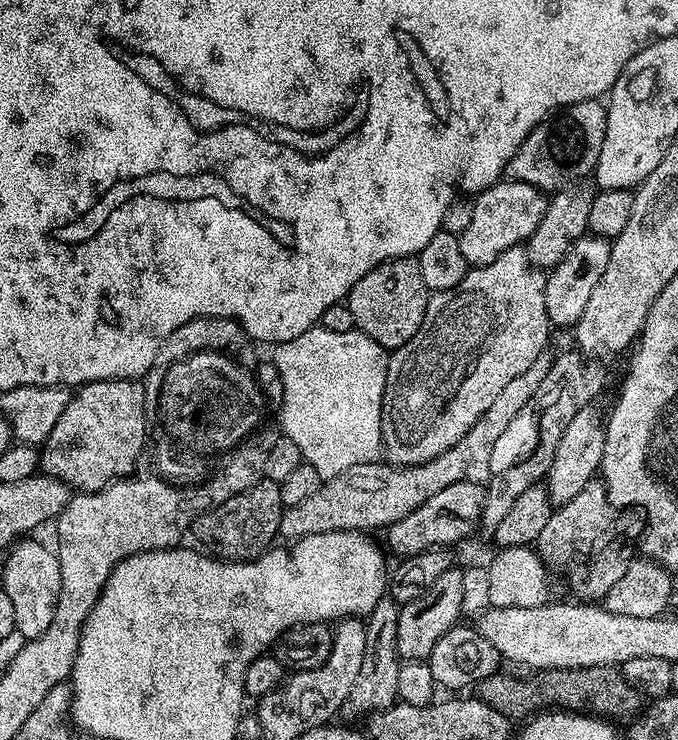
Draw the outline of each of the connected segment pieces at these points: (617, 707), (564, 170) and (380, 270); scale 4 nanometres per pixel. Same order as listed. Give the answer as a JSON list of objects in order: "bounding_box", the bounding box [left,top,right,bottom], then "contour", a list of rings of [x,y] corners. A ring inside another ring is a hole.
[{"bounding_box":[478,666,642,722],"contour":[[[586,666],[585,668],[546,668],[533,671],[528,676],[507,676],[501,670],[478,685],[478,698],[486,706],[498,710],[508,721],[527,721],[549,710],[574,712],[578,716],[607,718],[612,722],[631,722],[642,711],[642,694],[630,682],[626,682],[619,667]]]},{"bounding_box":[506,99,608,194],"contour":[[[599,99],[569,104],[543,120],[518,146],[506,169],[509,180],[526,182],[545,194],[557,192],[576,180],[591,177],[596,171],[598,154],[602,154],[602,138],[606,138],[608,109]]]},{"bounding_box":[346,256,429,350],"contour":[[[399,256],[396,260],[388,260],[385,264],[380,264],[374,270],[370,270],[370,274],[366,274],[349,290],[346,303],[350,314],[354,314],[356,328],[365,332],[370,338],[374,338],[374,342],[378,342],[385,350],[393,350],[410,342],[410,338],[414,338],[414,334],[418,334],[418,330],[422,326],[422,318],[426,318],[429,295],[426,282],[422,282],[419,259],[411,256]]]}]

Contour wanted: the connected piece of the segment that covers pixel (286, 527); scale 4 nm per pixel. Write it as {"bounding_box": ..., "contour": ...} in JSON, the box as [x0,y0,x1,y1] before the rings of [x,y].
{"bounding_box":[280,355,552,542],"contour":[[[551,355],[539,356],[524,373],[518,374],[518,378],[506,382],[506,387],[499,392],[498,398],[494,398],[494,406],[490,406],[490,410],[486,410],[486,414],[482,414],[482,418],[478,418],[478,422],[474,422],[474,426],[470,426],[470,430],[466,430],[464,437],[458,442],[454,442],[454,446],[450,446],[450,450],[438,454],[438,458],[430,458],[421,464],[404,467],[396,467],[395,464],[389,462],[373,462],[362,466],[350,466],[346,470],[342,470],[342,474],[327,477],[311,498],[305,498],[304,501],[298,502],[298,506],[285,508],[280,523],[280,536],[283,539],[286,538],[285,541],[295,542],[310,534],[367,533],[372,530],[368,528],[387,530],[394,522],[406,518],[406,514],[410,514],[410,510],[418,510],[418,506],[422,506],[422,502],[426,502],[426,498],[434,498],[434,494],[438,494],[438,490],[446,490],[446,486],[454,486],[454,482],[469,480],[475,484],[483,485],[494,472],[492,455],[496,452],[496,443],[507,434],[508,427],[519,418],[520,411],[527,404],[533,403],[537,390],[542,386],[542,378],[546,378],[546,374],[550,374],[552,361]]]}

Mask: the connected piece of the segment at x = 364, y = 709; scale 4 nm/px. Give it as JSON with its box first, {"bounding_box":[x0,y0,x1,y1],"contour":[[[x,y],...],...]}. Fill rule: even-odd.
{"bounding_box":[339,595,401,722],"contour":[[[385,595],[376,603],[374,610],[370,610],[366,617],[366,655],[362,657],[362,666],[358,670],[358,678],[350,689],[347,702],[341,706],[339,715],[345,716],[345,721],[352,722],[355,716],[367,718],[374,712],[382,712],[397,703],[398,672],[401,666],[398,646],[398,618],[401,605],[391,596]]]}

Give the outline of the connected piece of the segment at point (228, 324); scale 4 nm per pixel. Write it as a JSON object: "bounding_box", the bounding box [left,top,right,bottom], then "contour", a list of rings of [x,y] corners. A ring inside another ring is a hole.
{"bounding_box":[142,316,257,410],"contour":[[[203,316],[186,322],[186,326],[178,326],[178,330],[174,330],[170,334],[170,338],[166,338],[166,342],[162,342],[162,350],[158,350],[158,358],[154,358],[154,366],[150,366],[150,370],[142,378],[145,406],[149,410],[155,409],[156,399],[159,398],[162,390],[163,379],[167,377],[168,368],[176,361],[182,361],[196,353],[204,354],[209,350],[215,350],[217,353],[230,356],[237,365],[252,370],[255,369],[254,366],[256,364],[255,347],[257,348],[257,345],[252,337],[248,335],[248,331],[237,320],[231,320],[230,318]],[[207,348],[212,349],[207,350]]]}

